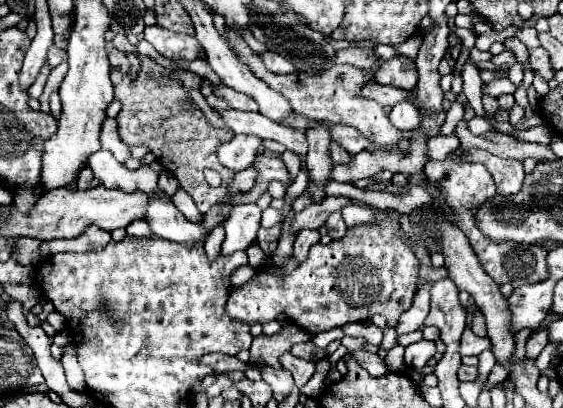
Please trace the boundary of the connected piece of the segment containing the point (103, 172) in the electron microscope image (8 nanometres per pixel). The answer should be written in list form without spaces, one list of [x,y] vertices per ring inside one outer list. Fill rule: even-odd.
[[[104,148],[88,158],[88,168],[94,172],[104,188],[124,188],[126,192],[132,188],[148,188],[148,192],[152,192],[158,180],[158,174],[154,174],[150,166],[132,172],[124,164],[114,160],[112,152]]]

